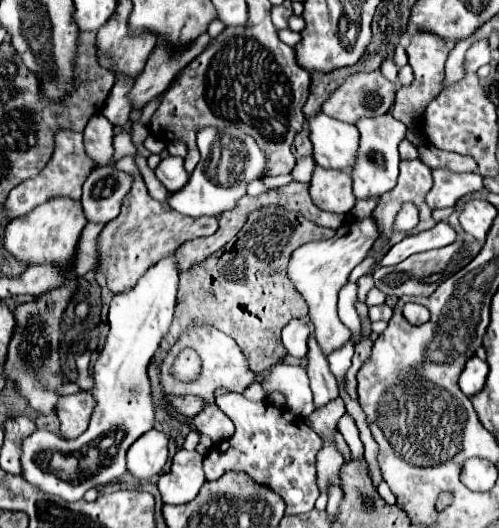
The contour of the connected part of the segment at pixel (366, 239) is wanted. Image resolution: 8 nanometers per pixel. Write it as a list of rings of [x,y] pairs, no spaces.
[[[364,218],[364,220],[352,222],[346,228],[344,236],[336,234],[330,240],[308,242],[308,244],[300,246],[290,258],[288,278],[308,304],[308,316],[314,326],[314,338],[326,356],[332,354],[334,350],[342,348],[352,336],[350,330],[340,322],[338,312],[336,312],[338,292],[348,282],[350,272],[368,256],[376,238],[378,238],[378,230],[374,228],[372,218]]]

